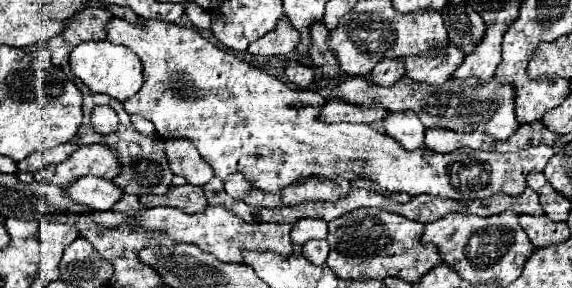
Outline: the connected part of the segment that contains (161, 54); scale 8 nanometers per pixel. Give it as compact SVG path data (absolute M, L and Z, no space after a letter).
M110 18L106 22L106 40L112 44L128 46L140 56L144 68L144 84L138 94L124 100L122 106L128 114L138 114L148 118L160 136L168 138L188 138L198 148L200 156L214 168L214 174L226 180L230 174L244 174L246 180L262 192L282 192L286 186L302 182L306 178L366 178L376 182L388 192L406 194L432 194L438 198L452 200L474 200L488 198L490 194L522 194L526 188L528 172L542 172L546 162L552 158L554 148L540 144L516 154L498 154L472 148L460 148L448 154L434 152L430 148L408 152L394 138L384 132L374 130L366 124L326 124L318 118L326 100L312 90L292 90L286 82L268 76L264 70L238 60L236 56L220 50L210 40L200 36L192 28L182 28L164 20L144 20L140 24L130 24L124 18Z

